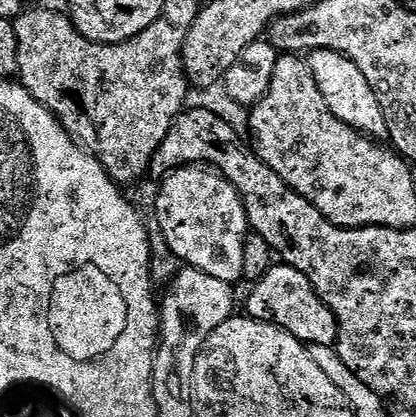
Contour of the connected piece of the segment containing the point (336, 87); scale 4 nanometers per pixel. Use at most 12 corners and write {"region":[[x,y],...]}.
{"region":[[309,50],[326,108],[365,138],[387,139],[370,80],[342,52]]}

